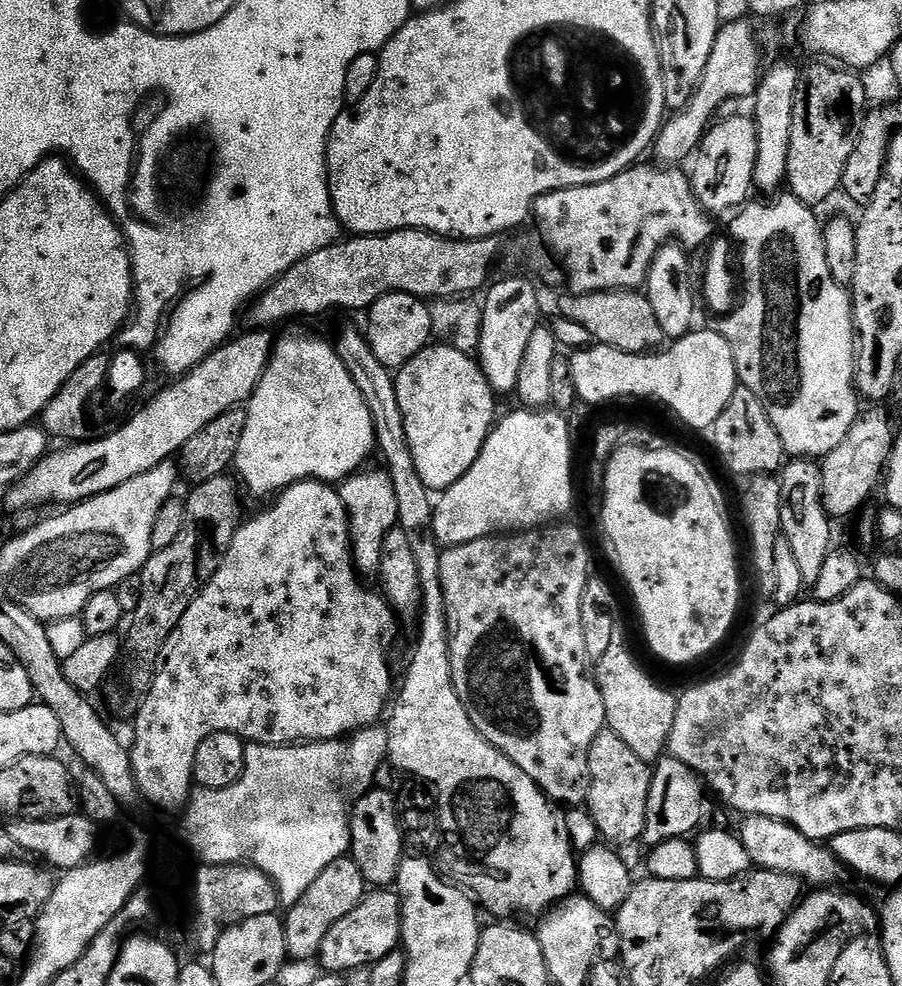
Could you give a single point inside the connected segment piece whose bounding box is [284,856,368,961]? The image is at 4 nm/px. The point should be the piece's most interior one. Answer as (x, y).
(341, 887)

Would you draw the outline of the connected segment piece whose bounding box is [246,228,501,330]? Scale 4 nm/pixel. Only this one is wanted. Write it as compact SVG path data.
M407 228L397 232L383 232L380 236L352 234L347 238L349 240L340 238L322 250L314 250L314 254L302 258L302 262L292 266L284 276L279 276L268 285L247 305L247 327L252 330L272 330L275 329L275 324L280 324L283 320L292 320L295 316L320 316L331 308L363 313L374 302L378 302L378 298L391 292L418 296L425 302L464 298L472 294L468 292L476 292L489 283L488 275L500 256L501 241L494 236L488 236L484 240L453 240L451 236L435 236L433 232Z

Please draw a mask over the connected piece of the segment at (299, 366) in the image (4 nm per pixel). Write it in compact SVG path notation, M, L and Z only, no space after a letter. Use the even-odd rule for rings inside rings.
M296 332L275 341L268 369L262 374L246 411L246 430L242 430L242 442L238 442L234 472L243 487L256 496L271 497L303 480L345 480L369 463L368 455L371 452L373 455L376 448L374 422L370 410L366 410L366 402L362 402L362 394L358 394L358 386L354 386L354 378L342 366L335 347L316 336Z

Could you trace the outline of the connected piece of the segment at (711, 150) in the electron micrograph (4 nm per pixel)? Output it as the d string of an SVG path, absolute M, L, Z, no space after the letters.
M741 114L729 121L713 123L702 138L694 158L696 165L690 171L692 193L700 207L709 214L731 213L749 203L753 195L751 192L754 192L754 166L757 158L758 134L755 119L751 115Z

